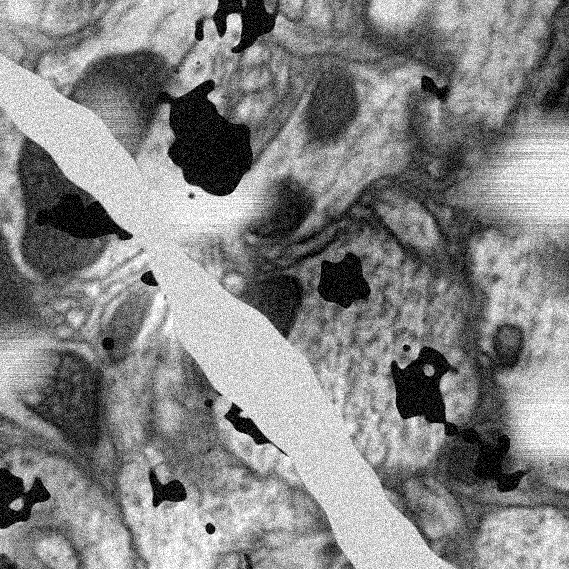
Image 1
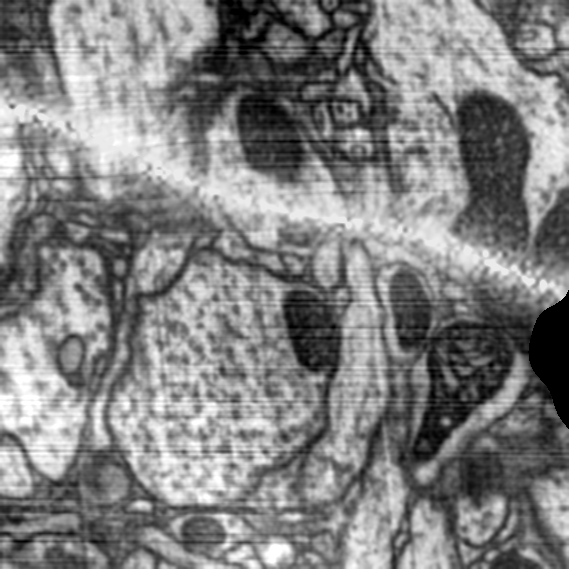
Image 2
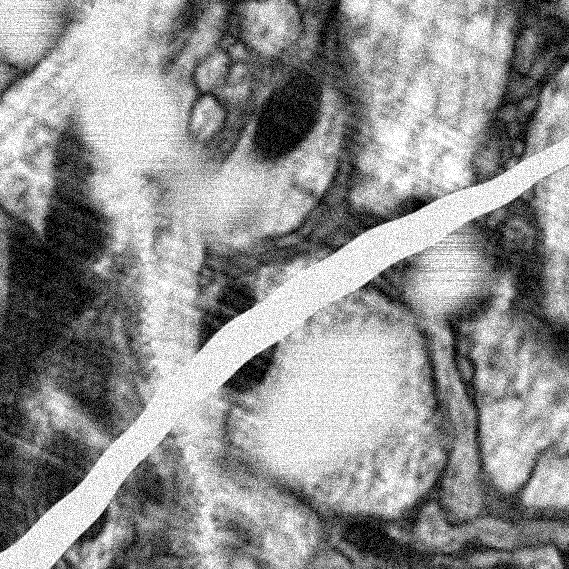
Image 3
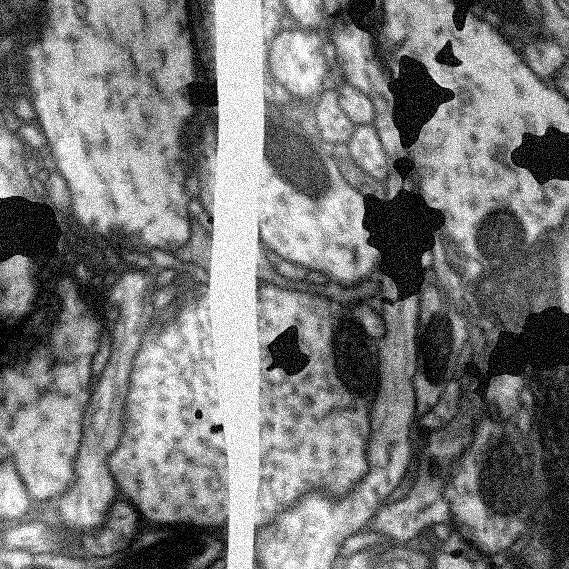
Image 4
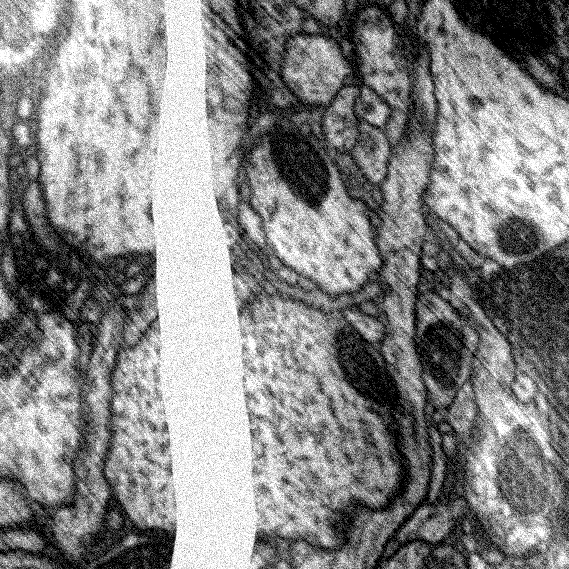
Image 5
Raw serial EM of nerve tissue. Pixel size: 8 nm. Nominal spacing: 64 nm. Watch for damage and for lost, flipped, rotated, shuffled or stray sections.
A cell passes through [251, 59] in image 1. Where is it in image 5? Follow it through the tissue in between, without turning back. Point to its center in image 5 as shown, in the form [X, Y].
[370, 106]

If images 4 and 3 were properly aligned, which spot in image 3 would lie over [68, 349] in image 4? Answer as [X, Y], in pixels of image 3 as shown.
[500, 353]

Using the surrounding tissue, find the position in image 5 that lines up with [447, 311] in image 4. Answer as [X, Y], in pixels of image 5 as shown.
[456, 311]

